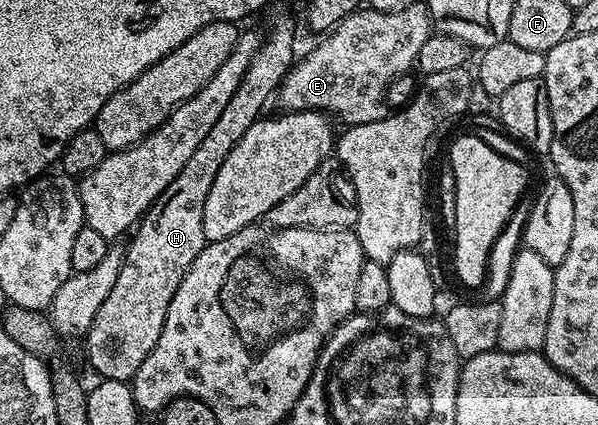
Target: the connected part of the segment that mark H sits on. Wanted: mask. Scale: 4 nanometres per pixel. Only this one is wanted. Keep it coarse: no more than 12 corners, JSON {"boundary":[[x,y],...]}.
{"boundary":[[263,35],[220,119],[129,237],[84,337],[101,379],[133,381],[208,243],[224,158],[295,63]]}

